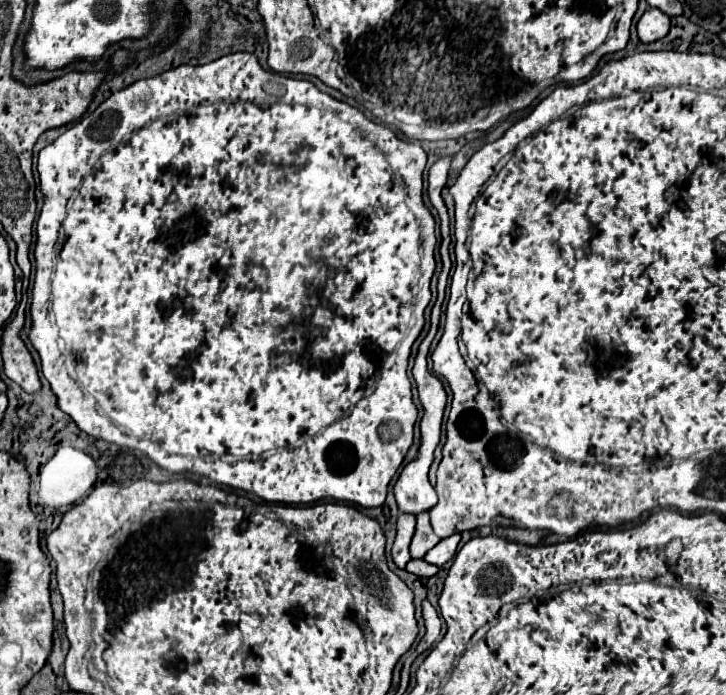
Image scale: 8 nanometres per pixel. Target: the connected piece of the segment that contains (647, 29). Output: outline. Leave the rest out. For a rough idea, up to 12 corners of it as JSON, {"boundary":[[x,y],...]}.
{"boundary":[[649,7],[637,23],[639,39],[651,43],[669,33],[669,17]]}

